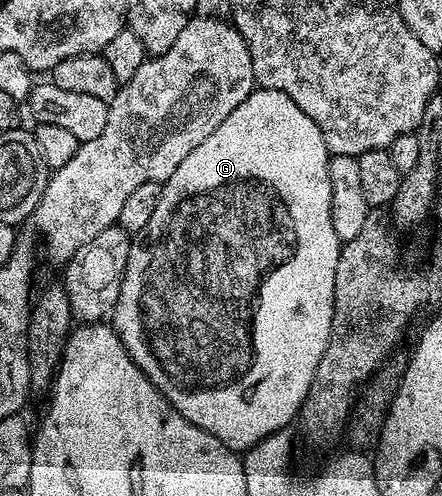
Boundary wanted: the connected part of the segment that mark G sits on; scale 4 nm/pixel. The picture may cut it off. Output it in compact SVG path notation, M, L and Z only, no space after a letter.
M257 87L186 158L182 158L182 166L174 170L169 180L163 181L162 198L158 198L158 206L154 206L154 215L146 222L144 229L133 239L130 250L130 262L126 264L126 274L122 280L122 290L118 294L118 302L112 311L110 323L120 335L120 341L126 346L130 358L150 378L152 385L168 399L194 426L217 436L227 448L237 454L243 454L258 442L262 442L270 434L283 432L288 423L295 421L300 415L300 407L308 393L310 382L314 378L314 370L318 370L318 362L328 345L332 333L334 318L334 270L338 270L338 254L342 241L334 234L332 221L332 191L330 190L330 153L322 138L322 130L286 94L278 90Z

